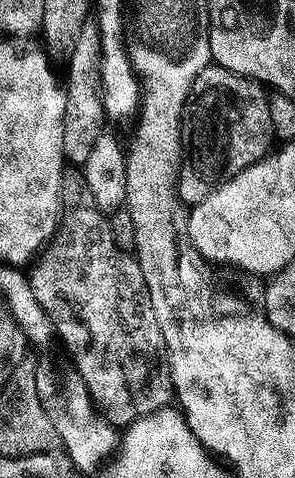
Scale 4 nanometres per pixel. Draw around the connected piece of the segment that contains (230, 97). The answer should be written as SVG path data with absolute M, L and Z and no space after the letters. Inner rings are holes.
M215 64L198 72L182 108L180 169L176 172L176 195L181 203L202 201L221 182L250 168L273 149L268 100L265 87L254 78L235 74Z

